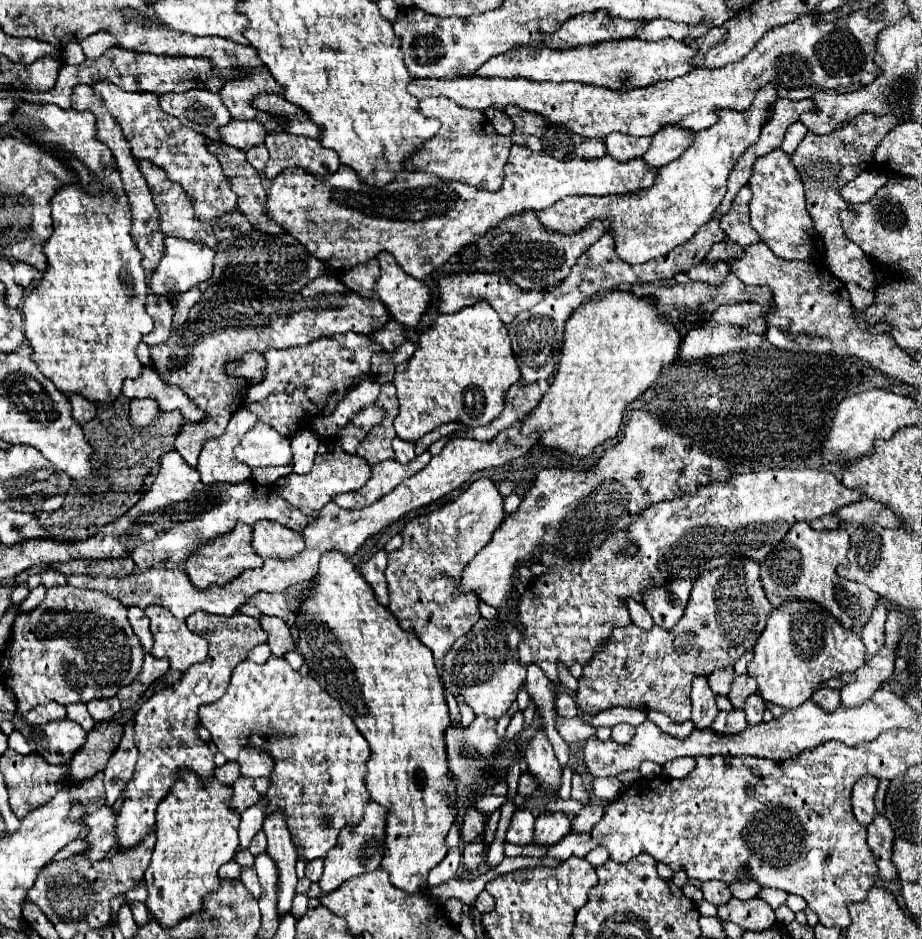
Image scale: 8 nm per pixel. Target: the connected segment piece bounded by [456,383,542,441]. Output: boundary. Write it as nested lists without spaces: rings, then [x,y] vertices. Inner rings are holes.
[[[514,383],[506,391],[506,395],[504,395],[504,409],[502,409],[502,413],[490,425],[468,429],[464,433],[462,431],[456,431],[456,435],[478,439],[478,441],[488,441],[488,439],[496,437],[496,433],[500,433],[506,427],[514,425],[516,421],[524,419],[538,405],[540,397],[542,397],[542,393],[538,389],[538,383],[532,383],[532,385]]]

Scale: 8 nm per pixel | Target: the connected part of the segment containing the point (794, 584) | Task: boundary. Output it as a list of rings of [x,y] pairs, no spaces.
[[[798,521],[786,533],[786,537],[768,553],[762,563],[762,587],[772,603],[772,607],[780,607],[788,599],[812,599],[824,605],[846,629],[862,627],[872,607],[878,603],[878,595],[862,583],[842,579],[836,573],[836,567],[844,563],[848,553],[850,537],[846,529],[824,529],[816,531],[808,523]]]

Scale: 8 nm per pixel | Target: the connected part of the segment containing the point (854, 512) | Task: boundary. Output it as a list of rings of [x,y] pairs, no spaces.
[[[872,499],[850,503],[850,505],[842,507],[838,511],[838,515],[840,515],[842,521],[856,523],[856,525],[864,525],[864,523],[866,525],[878,523],[882,527],[898,527],[898,525],[902,525],[900,515],[896,519],[896,513],[892,513],[886,503],[878,503],[878,501],[872,501]]]

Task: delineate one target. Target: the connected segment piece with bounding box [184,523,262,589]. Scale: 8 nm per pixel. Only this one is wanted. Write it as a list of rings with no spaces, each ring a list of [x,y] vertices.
[[[238,523],[230,533],[224,533],[212,541],[206,541],[202,545],[196,547],[196,551],[192,551],[186,561],[184,561],[184,569],[188,579],[192,581],[194,587],[204,589],[212,583],[216,585],[224,585],[228,581],[232,581],[232,577],[238,577],[244,569],[254,569],[262,565],[262,557],[252,549],[250,539],[252,539],[252,527]]]

